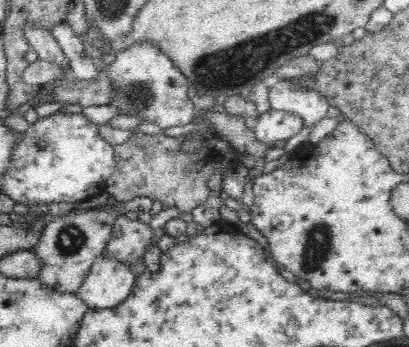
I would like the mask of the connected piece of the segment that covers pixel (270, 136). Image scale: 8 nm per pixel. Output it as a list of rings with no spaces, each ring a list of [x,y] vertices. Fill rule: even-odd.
[[[271,108],[260,115],[254,125],[258,141],[271,143],[294,137],[303,127],[302,118],[292,112]]]

